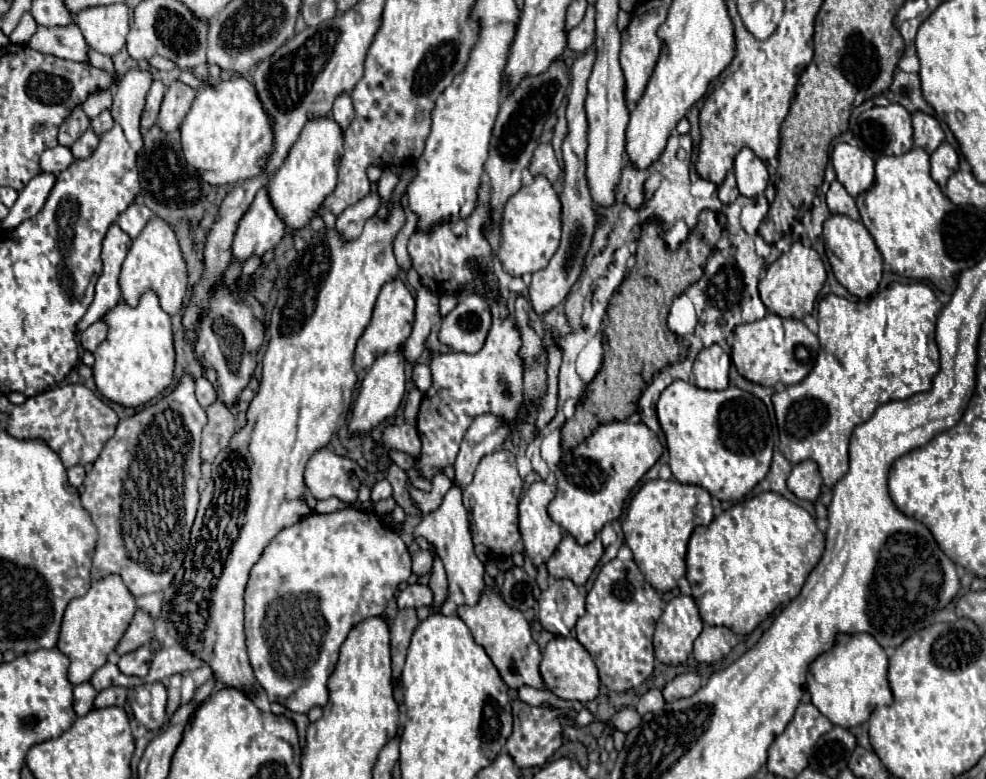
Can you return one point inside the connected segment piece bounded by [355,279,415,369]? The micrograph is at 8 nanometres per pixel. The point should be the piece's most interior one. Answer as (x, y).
(393, 315)

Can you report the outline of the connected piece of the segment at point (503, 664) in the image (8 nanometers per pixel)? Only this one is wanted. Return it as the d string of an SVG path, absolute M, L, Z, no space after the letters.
M499 585L487 587L481 591L479 601L471 605L461 605L457 607L457 615L465 621L465 625L471 629L475 641L485 649L493 665L497 667L501 679L511 687L519 689L523 685L543 689L543 679L539 673L539 663L541 663L541 651L539 645L531 639L531 629L525 619L525 615L513 607L509 607L501 599L501 589Z

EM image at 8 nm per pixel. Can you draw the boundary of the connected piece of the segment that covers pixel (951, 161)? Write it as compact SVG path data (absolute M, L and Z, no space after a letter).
M941 143L937 151L931 153L931 177L941 189L945 189L947 179L959 169L959 155L949 143Z

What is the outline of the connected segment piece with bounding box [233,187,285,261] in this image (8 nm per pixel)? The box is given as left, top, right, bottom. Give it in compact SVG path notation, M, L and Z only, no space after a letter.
M263 187L249 211L239 221L235 239L233 239L233 255L239 261L249 259L251 255L261 257L265 251L273 249L285 235L285 223L279 219L277 211L269 201L267 187Z

